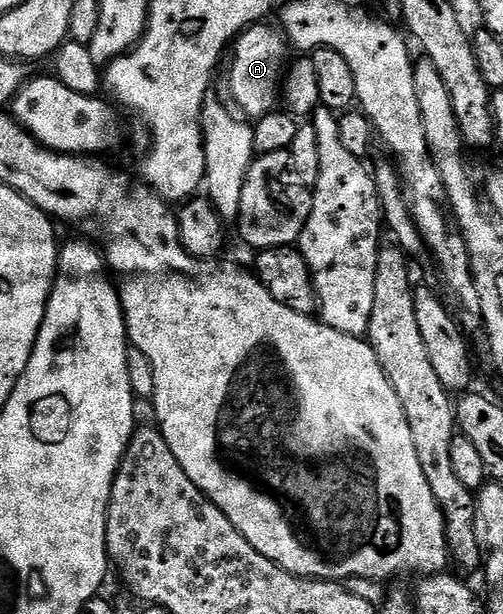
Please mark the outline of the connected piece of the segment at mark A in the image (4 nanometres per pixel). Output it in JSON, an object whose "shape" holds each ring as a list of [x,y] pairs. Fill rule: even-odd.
{"shape":[[[251,25],[238,36],[230,59],[230,95],[233,106],[247,120],[253,121],[275,110],[280,103],[280,88],[288,67],[288,44],[279,28]]]}

